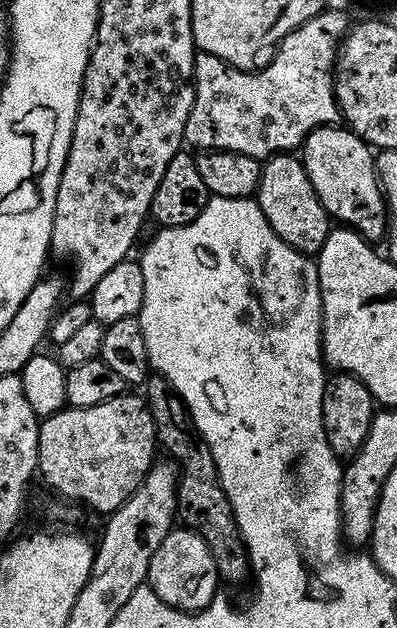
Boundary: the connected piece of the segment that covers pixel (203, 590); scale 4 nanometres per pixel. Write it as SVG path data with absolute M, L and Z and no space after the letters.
M171 530L165 541L161 541L157 553L153 553L153 561L149 561L146 586L157 593L165 605L176 607L178 611L200 611L215 600L221 580L210 545L197 532L182 530Z

